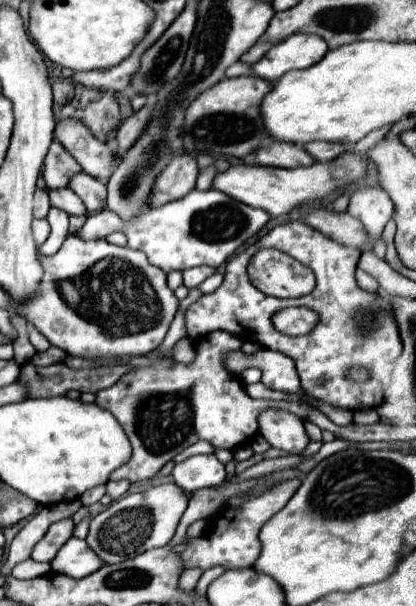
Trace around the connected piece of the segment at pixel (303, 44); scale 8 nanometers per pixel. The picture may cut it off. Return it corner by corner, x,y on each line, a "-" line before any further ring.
296,33
278,45
274,45
258,63
252,65
252,73
262,79
278,81
292,69
308,69
318,63
328,51
328,45
318,35

